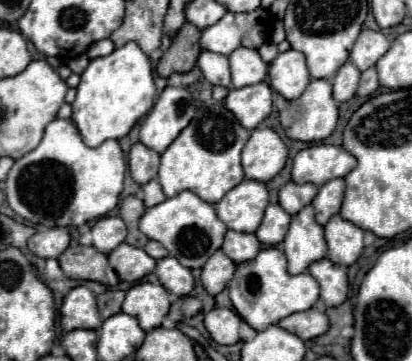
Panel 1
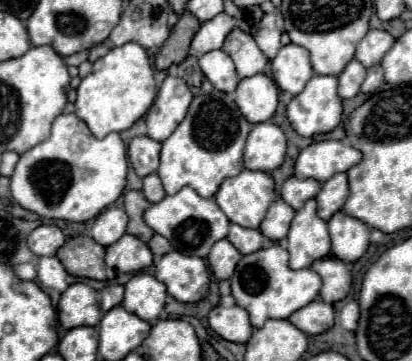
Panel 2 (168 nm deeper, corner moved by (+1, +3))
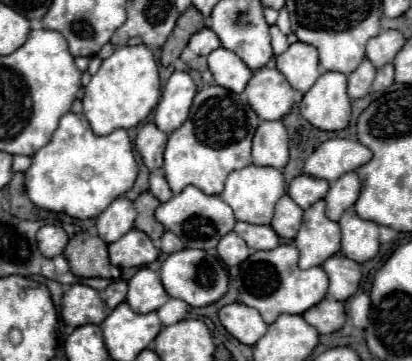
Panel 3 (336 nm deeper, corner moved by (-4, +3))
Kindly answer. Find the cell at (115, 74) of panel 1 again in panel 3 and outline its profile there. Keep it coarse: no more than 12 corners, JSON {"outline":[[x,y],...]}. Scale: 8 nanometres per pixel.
{"outline":[[120,46],[84,88],[94,134],[138,126],[160,100],[154,54]]}

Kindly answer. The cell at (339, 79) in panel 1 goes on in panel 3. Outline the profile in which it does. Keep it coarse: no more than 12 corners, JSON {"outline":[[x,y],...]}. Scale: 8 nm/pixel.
{"outline":[[368,60],[348,76],[352,100],[370,92],[376,68]]}

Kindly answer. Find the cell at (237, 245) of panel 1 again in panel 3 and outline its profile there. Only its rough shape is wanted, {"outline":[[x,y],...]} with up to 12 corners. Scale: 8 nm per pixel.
{"outline":[[236,222],[234,232],[252,252],[280,244],[270,226]]}

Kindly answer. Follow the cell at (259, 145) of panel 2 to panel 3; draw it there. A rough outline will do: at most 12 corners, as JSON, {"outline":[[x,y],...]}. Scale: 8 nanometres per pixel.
{"outline":[[280,120],[258,126],[252,162],[288,164],[288,132]]}

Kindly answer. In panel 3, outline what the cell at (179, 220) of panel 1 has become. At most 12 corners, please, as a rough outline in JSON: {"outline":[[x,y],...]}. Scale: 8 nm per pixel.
{"outline":[[196,186],[158,206],[186,248],[212,250],[236,218]]}

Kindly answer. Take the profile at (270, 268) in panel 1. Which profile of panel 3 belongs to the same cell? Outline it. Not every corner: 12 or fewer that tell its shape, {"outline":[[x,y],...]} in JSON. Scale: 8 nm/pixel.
{"outline":[[280,244],[240,264],[240,302],[266,324],[302,314],[328,290]]}

